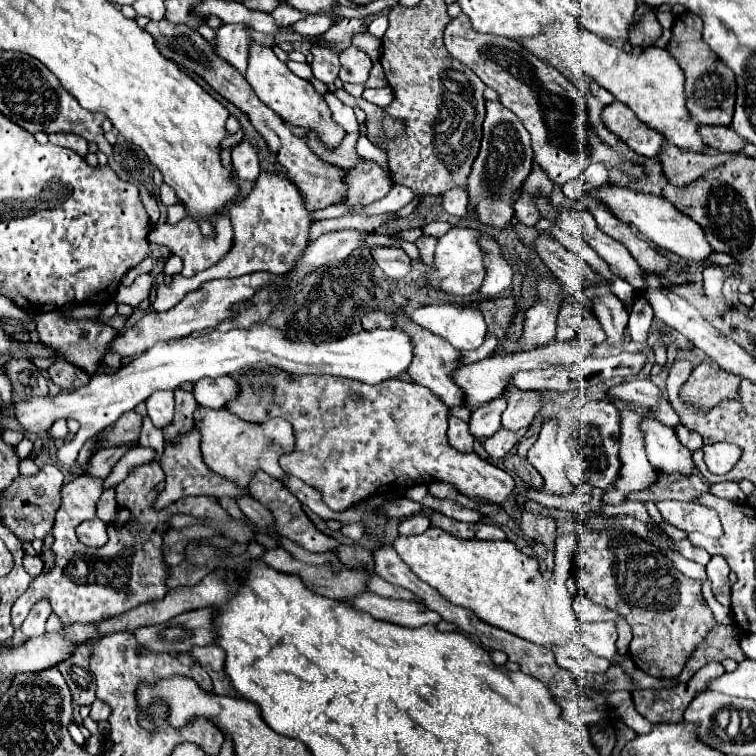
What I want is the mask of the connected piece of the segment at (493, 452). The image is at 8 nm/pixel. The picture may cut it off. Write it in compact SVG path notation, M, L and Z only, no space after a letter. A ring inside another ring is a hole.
M500 429L498 433L494 433L492 437L488 437L484 441L484 449L492 459L500 459L506 457L510 453L510 449L524 437L528 429L520 429L520 431L508 431L508 429Z

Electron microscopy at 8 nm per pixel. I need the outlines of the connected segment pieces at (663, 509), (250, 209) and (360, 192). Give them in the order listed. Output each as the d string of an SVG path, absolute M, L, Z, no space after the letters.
M660 501L658 509L670 525L686 533L698 531L708 537L718 537L720 523L718 513L714 509L708 509L700 503L684 503L684 501Z
M262 171L250 195L244 201L238 201L230 207L230 215L232 215L232 227L234 227L232 249L214 267L194 277L174 275L168 287L160 283L156 289L156 301L152 305L154 311L172 309L178 301L182 301L184 293L198 289L208 279L240 277L254 271L290 273L296 269L298 259L304 255L304 249L308 247L308 225L312 223L312 215L308 209L304 209L300 191L288 179L284 179L278 173Z
M362 161L348 173L348 197L346 205L370 205L382 199L390 191L392 183L386 179L386 171L374 161Z

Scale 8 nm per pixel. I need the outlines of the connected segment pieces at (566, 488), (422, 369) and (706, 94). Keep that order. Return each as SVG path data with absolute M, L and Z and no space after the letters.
M544 419L536 443L528 449L526 459L544 477L544 491L554 495L570 495L574 485L564 475L564 461L560 459L560 449L556 445L556 419Z
M400 311L394 313L394 321L396 321L396 325L402 325L412 335L412 339L414 339L414 347L416 347L414 349L414 361L408 367L408 373L410 373L412 381L418 383L418 385L422 385L422 387L426 387L426 389L430 389L450 409L464 405L464 391L452 379L452 373L460 367L462 353L458 349L452 349L452 345L448 345L448 341L442 341L440 337L436 337L436 335L420 329L418 325L408 325L406 315L400 313Z
M682 13L676 17L672 27L672 39L666 47L670 55L678 61L686 75L686 97L690 117L698 125L730 125L734 103L736 103L736 77L732 69L724 67L724 61L712 53L712 49L702 39L702 19L694 13Z

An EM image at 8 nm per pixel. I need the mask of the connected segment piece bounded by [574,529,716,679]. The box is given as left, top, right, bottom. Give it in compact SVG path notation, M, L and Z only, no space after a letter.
M582 531L574 561L580 571L576 577L580 591L594 603L616 611L630 625L634 635L630 657L634 665L656 679L678 677L686 659L716 625L700 593L700 581L684 577L668 557L656 553L648 541L632 537L632 533Z

